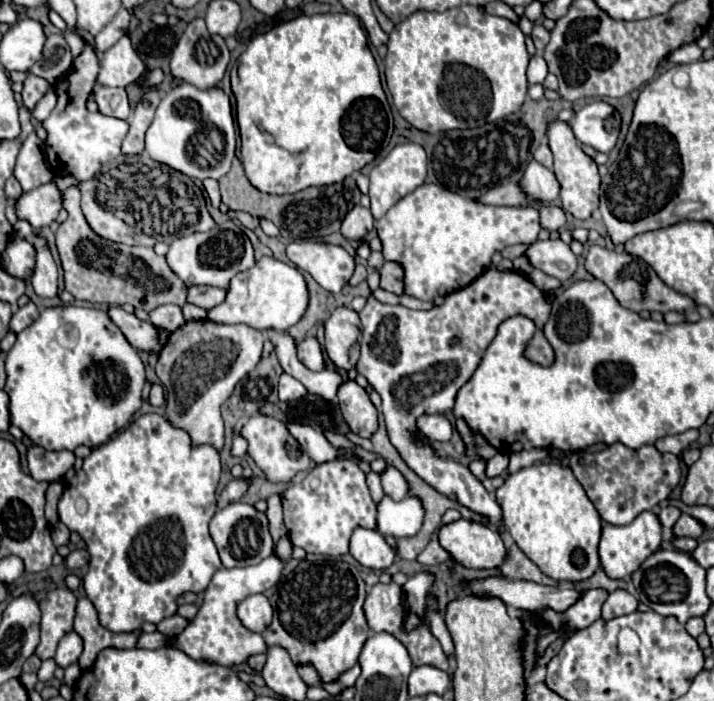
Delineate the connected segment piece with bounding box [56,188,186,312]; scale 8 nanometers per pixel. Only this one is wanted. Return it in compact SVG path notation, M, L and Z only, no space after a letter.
M68 188L62 194L62 206L68 210L70 216L66 218L66 222L60 224L56 232L56 248L64 268L66 290L76 300L92 304L108 304L108 306L122 306L128 302L134 308L142 308L146 312L152 312L162 304L178 304L178 306L186 304L184 282L178 276L174 276L164 256L158 256L154 248L116 244L98 236L88 226L80 210L78 188Z

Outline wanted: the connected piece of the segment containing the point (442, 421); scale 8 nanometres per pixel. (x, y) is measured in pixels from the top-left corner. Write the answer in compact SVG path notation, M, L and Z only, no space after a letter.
M424 414L416 420L416 426L430 440L450 440L452 436L452 426L442 414Z

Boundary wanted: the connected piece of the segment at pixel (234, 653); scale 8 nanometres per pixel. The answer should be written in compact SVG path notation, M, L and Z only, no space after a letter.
M274 554L270 558L266 558L266 560L262 560L256 566L230 568L230 570L228 568L220 568L212 576L210 584L206 586L204 600L198 606L196 616L188 620L188 626L174 638L174 642L170 646L182 650L192 660L220 664L220 666L226 666L226 668L234 668L234 666L246 664L250 656L266 652L266 642L264 642L262 634L250 632L248 628L242 626L242 622L236 616L236 606L246 596L258 594L258 592L266 592L268 588L272 588L278 582L278 578L280 578L282 568L284 568L284 564Z

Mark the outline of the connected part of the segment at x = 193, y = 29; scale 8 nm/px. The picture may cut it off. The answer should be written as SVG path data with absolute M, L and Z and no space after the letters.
M194 18L192 22L188 22L188 28L184 30L182 38L178 40L178 44L172 52L170 72L174 78L178 78L182 82L188 82L200 90L208 90L208 88L214 88L222 80L228 62L230 62L230 52L224 44L224 38L212 36L206 30L204 18Z

